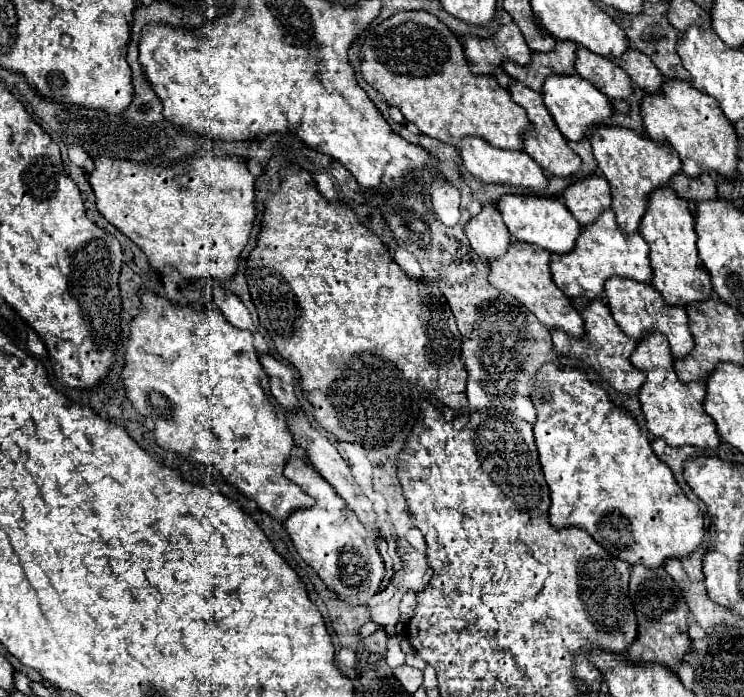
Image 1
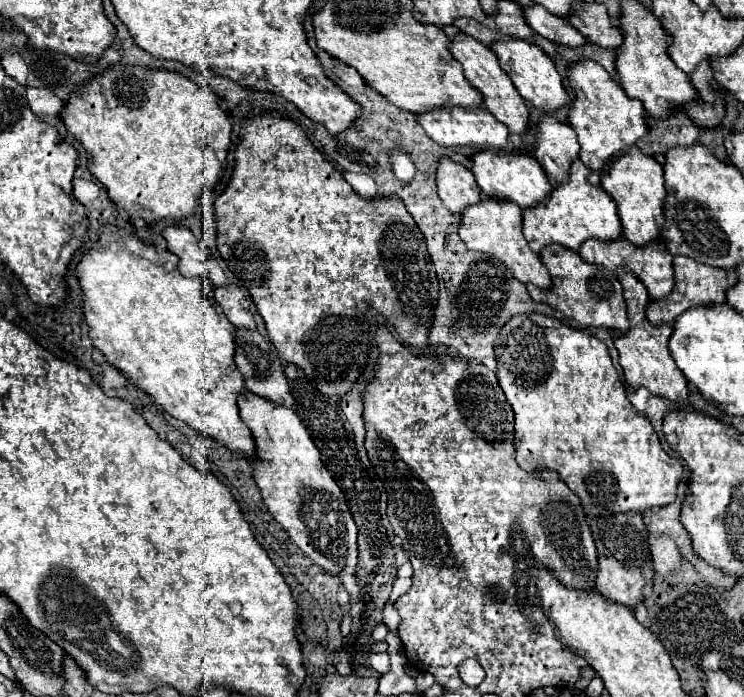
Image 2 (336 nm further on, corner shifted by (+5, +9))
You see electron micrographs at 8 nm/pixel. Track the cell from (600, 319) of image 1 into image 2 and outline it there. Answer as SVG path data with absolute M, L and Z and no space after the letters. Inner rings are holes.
M549 248L549 252L541 256L541 260L551 274L553 286L549 290L541 290L529 284L527 290L535 302L549 304L551 308L563 312L567 318L579 322L583 328L599 326L619 334L625 334L629 330L625 300L615 272L601 272L601 268L593 268L593 264L585 264L585 260L581 260L579 254L573 256L573 252L561 252L561 248Z

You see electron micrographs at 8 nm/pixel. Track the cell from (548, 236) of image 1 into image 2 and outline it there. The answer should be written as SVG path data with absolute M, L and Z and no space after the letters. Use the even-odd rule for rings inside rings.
M477 152L473 156L473 174L479 184L479 188L489 196L489 198L499 198L499 200L509 200L515 202L523 210L531 210L541 206L553 192L553 186L547 180L545 170L541 164L527 154L513 154L513 152Z

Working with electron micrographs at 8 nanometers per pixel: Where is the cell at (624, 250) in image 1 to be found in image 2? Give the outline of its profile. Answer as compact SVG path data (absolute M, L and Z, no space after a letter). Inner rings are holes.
M575 160L571 164L569 182L555 186L549 204L543 204L541 208L537 208L537 212L523 212L523 234L535 254L541 254L543 248L553 244L563 246L571 252L579 252L585 240L597 238L601 242L613 242L621 238L623 226L615 200L603 188L589 184L589 174L589 168L581 160Z

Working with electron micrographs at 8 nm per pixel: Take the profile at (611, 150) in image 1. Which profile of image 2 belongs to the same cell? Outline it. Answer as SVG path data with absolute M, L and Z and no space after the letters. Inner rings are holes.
M583 60L571 66L569 84L575 90L575 102L569 110L569 122L577 132L581 152L581 162L591 168L591 184L601 188L601 174L607 164L611 164L621 152L629 150L649 134L649 126L645 122L645 110L639 100L625 96L623 88L593 60Z

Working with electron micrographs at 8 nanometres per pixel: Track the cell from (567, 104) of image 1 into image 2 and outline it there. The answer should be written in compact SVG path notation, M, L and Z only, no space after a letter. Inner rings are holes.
M501 38L499 42L495 42L493 46L495 54L499 56L499 64L501 68L509 74L509 78L513 80L517 92L537 110L543 112L553 112L559 110L561 106L567 104L569 94L561 82L561 76L553 64L553 60L533 42L527 40L517 40L517 38Z

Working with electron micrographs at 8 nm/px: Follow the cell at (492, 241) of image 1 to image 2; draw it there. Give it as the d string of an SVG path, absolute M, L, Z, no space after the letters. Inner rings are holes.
M449 158L439 160L437 186L445 208L453 214L463 214L469 206L481 202L481 188L477 186L473 172Z

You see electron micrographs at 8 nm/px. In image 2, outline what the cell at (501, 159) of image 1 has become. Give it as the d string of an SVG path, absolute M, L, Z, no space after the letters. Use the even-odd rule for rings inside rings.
M439 108L417 116L417 122L431 140L441 146L481 146L481 148L507 148L509 130L485 108L463 110L463 108Z

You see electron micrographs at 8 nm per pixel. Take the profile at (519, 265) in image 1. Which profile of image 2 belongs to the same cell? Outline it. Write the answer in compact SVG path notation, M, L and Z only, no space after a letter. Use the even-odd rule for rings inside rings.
M485 200L481 204L475 204L473 208L469 208L469 212L463 212L461 216L463 222L459 226L459 236L469 250L485 252L499 258L513 272L513 276L523 284L533 284L537 288L551 288L551 276L547 268L543 266L541 258L531 252L521 232L523 216L517 204L509 204L505 200Z

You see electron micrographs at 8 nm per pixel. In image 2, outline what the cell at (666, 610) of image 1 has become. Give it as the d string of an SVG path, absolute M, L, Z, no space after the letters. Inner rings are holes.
M617 514L593 518L591 522L593 538L599 550L599 572L597 572L597 592L615 604L623 604L631 610L643 602L643 588L653 580L653 562L647 542L647 528L637 514Z

